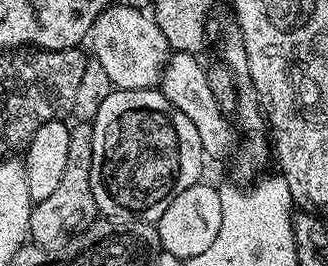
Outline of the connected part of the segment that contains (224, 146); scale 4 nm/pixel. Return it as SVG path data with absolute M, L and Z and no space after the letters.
M172 52L163 66L161 89L167 98L175 102L178 109L191 117L193 127L197 127L201 135L201 147L206 156L230 158L237 148L236 141L231 140L231 134L236 133L237 129L232 118L225 115L213 99L213 91L209 91L207 86L207 70L201 65L199 69L199 60L200 58L193 53Z

